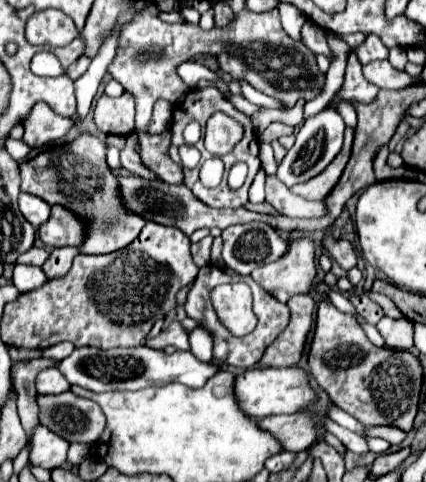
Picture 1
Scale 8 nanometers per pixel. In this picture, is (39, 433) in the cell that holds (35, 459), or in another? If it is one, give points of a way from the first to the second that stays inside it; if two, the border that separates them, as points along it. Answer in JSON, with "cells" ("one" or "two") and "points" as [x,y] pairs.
{"cells":"one","points":[[37,446]]}

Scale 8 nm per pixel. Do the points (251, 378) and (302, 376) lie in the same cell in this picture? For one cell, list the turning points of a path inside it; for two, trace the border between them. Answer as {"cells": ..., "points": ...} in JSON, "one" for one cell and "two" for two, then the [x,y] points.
{"cells":"one","points":[[277,377]]}

